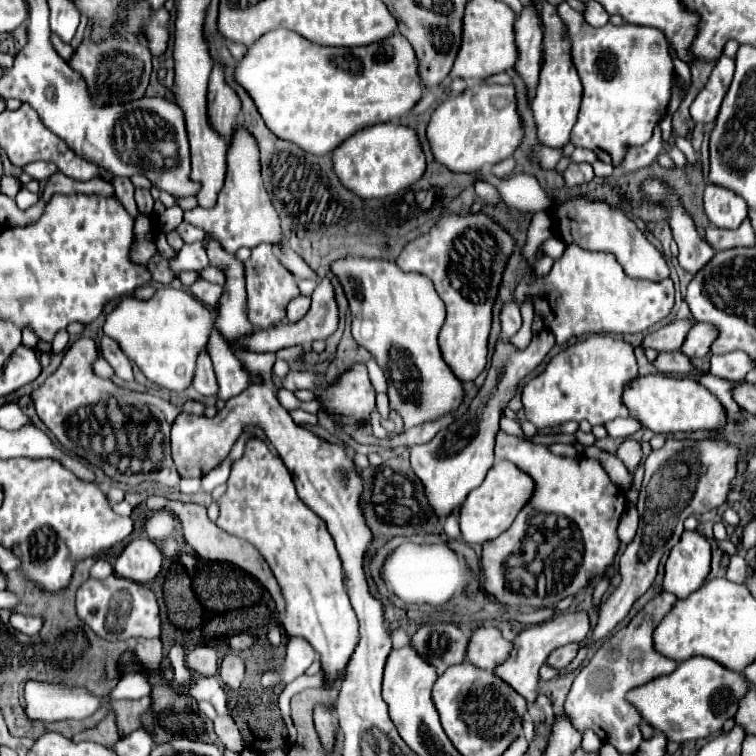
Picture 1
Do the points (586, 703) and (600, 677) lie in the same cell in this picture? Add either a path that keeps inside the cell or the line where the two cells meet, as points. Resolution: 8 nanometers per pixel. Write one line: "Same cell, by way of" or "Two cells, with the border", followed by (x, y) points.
Same cell, by way of (588, 690)

